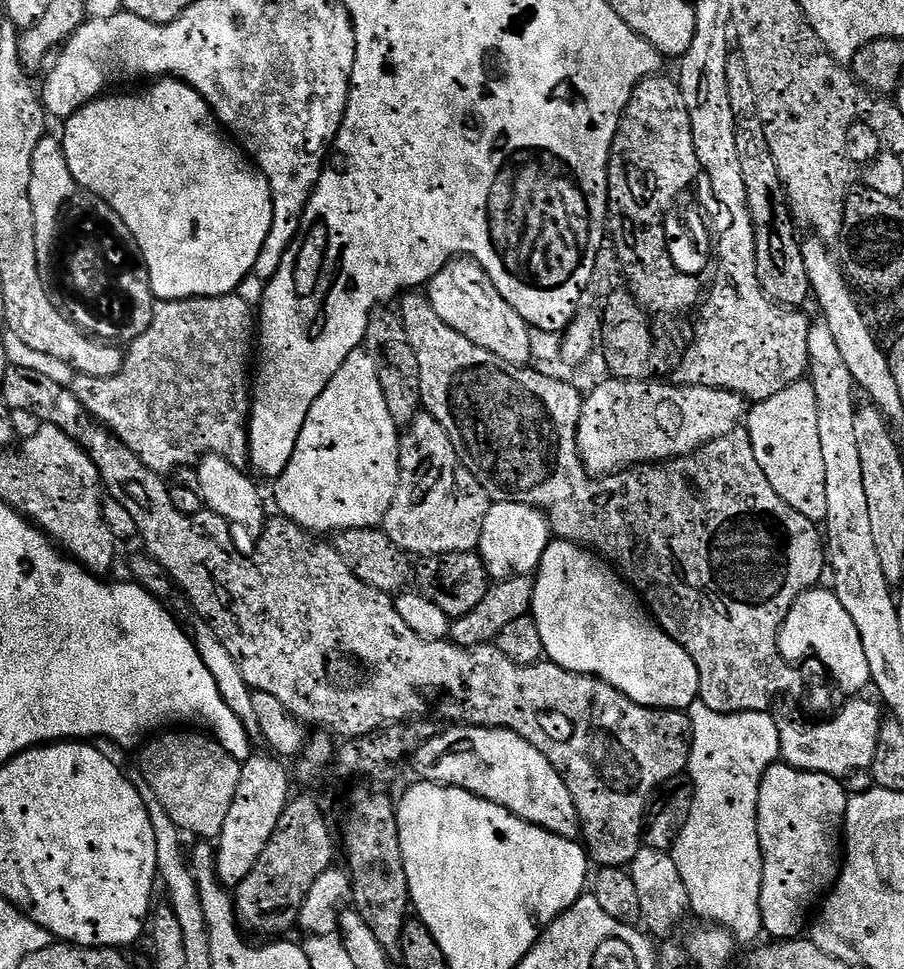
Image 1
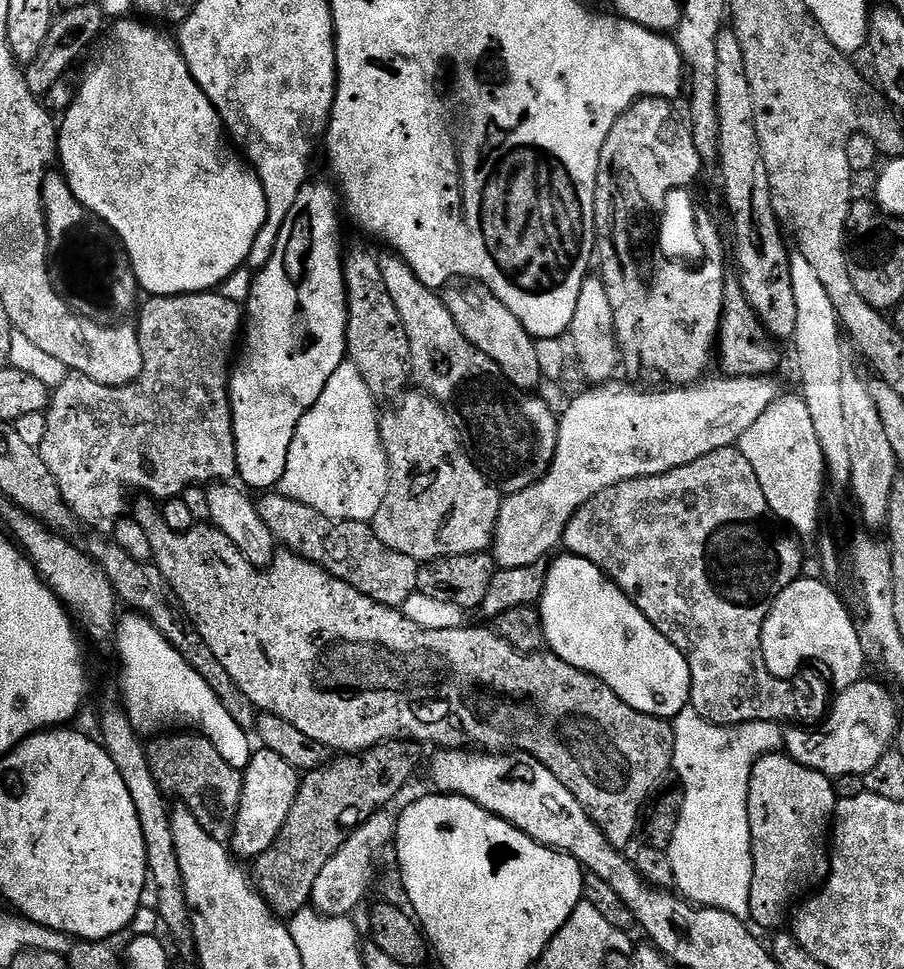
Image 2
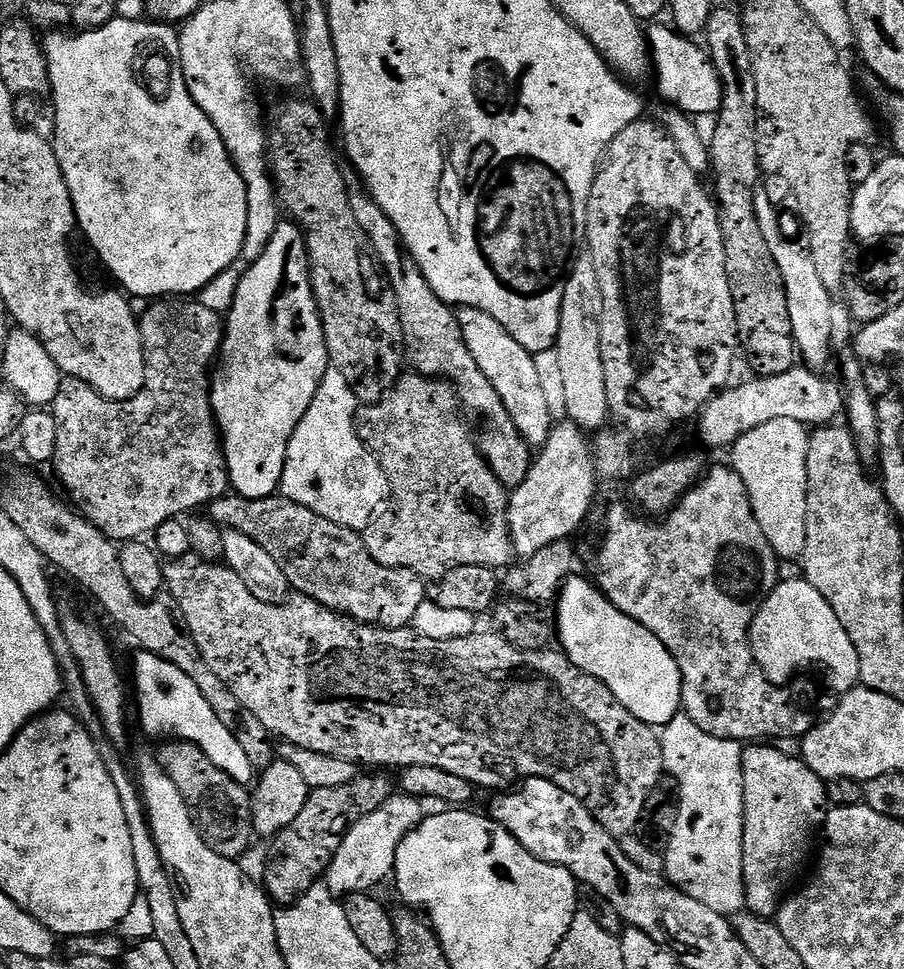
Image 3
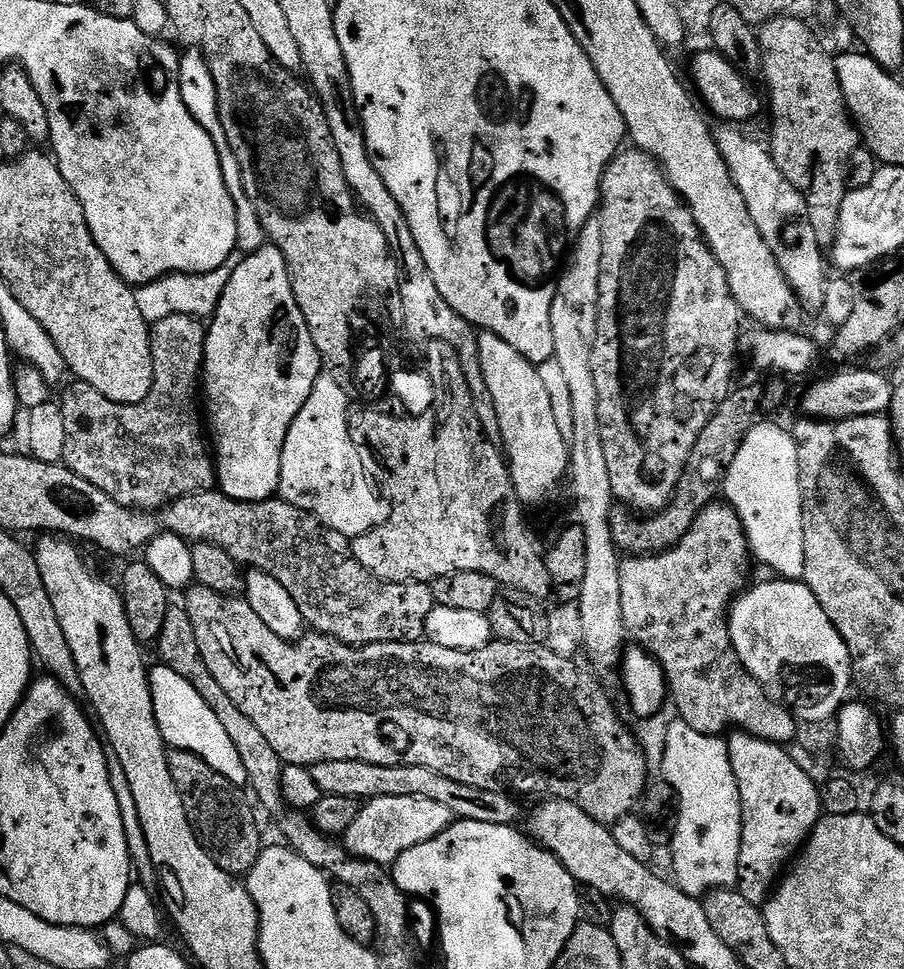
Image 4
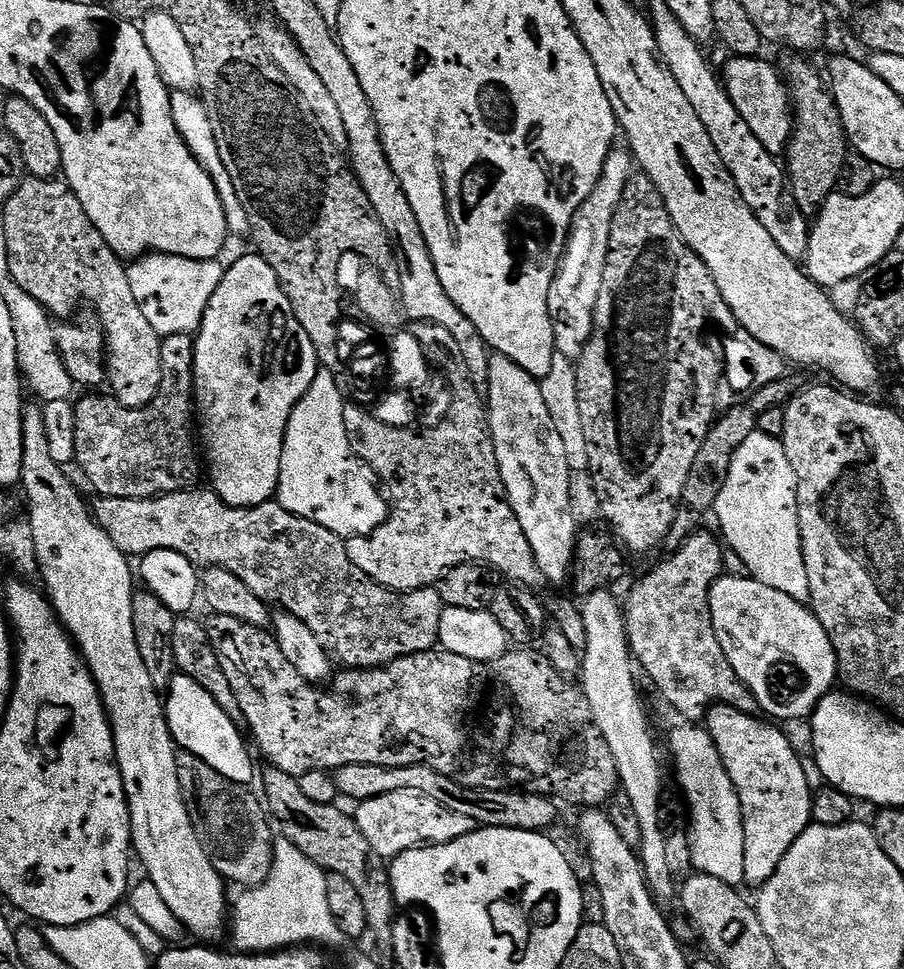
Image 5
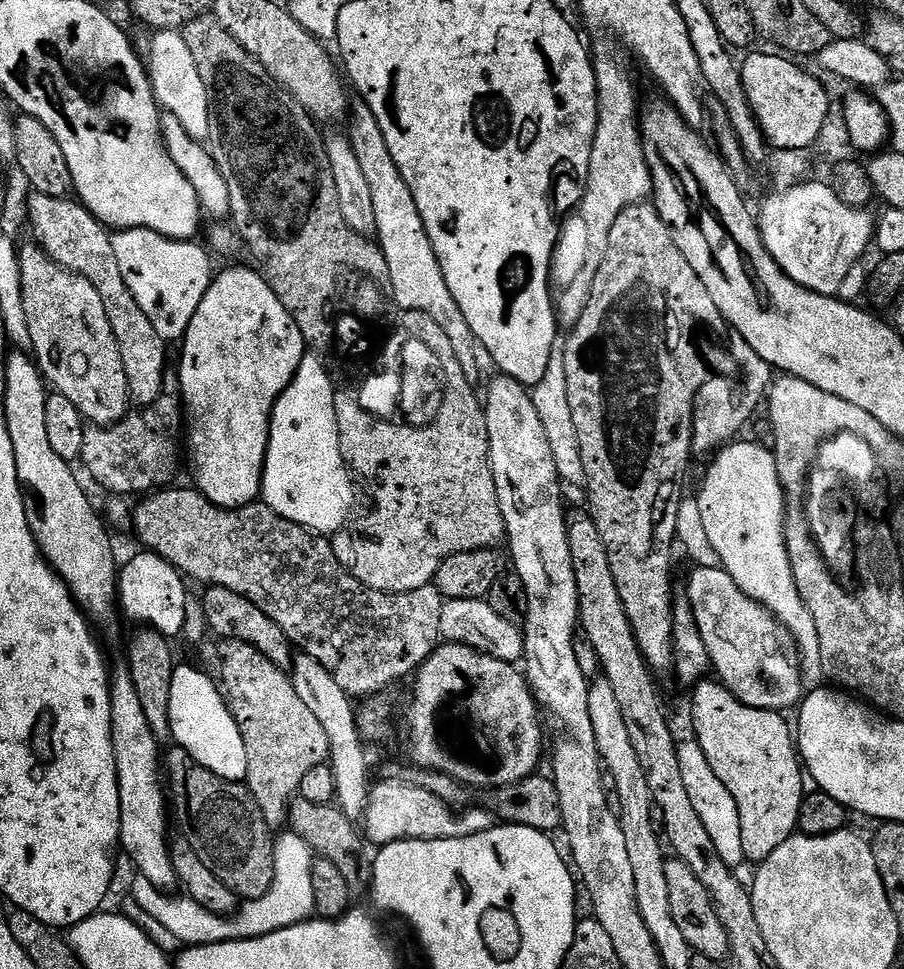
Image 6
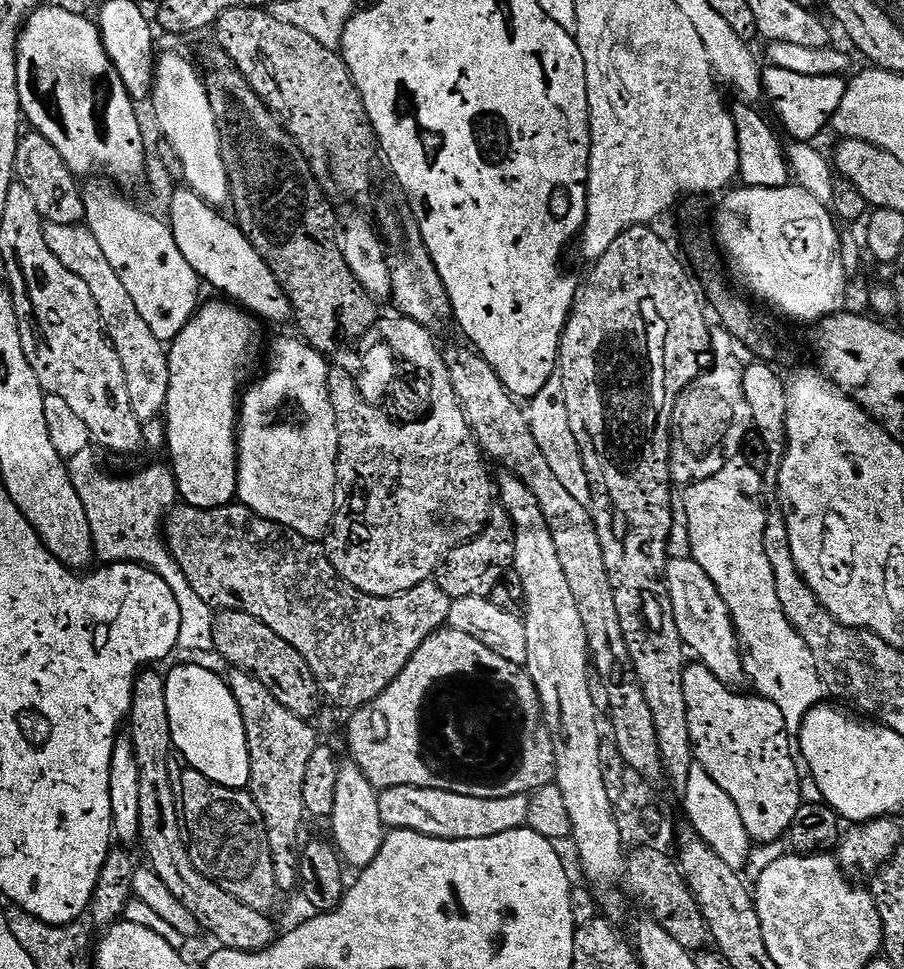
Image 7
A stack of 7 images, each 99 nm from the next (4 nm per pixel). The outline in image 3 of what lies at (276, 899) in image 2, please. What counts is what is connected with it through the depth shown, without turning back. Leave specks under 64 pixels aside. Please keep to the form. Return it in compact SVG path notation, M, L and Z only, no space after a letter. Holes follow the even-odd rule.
M357 775L355 780L333 788L311 789L306 798L306 806L298 810L298 818L290 826L276 833L268 852L268 865L264 868L263 887L277 905L293 904L307 888L325 875L338 850L342 838L356 821L378 810L393 795L394 788L384 776Z

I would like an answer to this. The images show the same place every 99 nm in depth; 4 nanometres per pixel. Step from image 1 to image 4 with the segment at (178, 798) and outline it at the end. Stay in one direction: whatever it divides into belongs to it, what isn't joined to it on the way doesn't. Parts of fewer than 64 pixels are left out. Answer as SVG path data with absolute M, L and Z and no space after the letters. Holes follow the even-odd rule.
M169 751L170 774L178 794L182 794L182 806L186 806L186 818L198 838L198 842L214 858L214 862L231 876L240 878L248 873L260 856L262 841L256 816L244 797L245 789L232 784L218 770L214 770L193 752Z

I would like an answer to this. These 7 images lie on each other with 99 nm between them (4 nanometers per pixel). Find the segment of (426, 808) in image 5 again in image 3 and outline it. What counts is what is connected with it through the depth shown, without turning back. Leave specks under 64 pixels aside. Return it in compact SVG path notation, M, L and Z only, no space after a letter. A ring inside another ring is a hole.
M393 794L378 810L356 821L342 838L342 846L334 854L326 873L326 886L332 895L343 898L351 892L371 893L384 879L393 875L396 851L407 832L412 831L422 819L421 801L415 796Z

